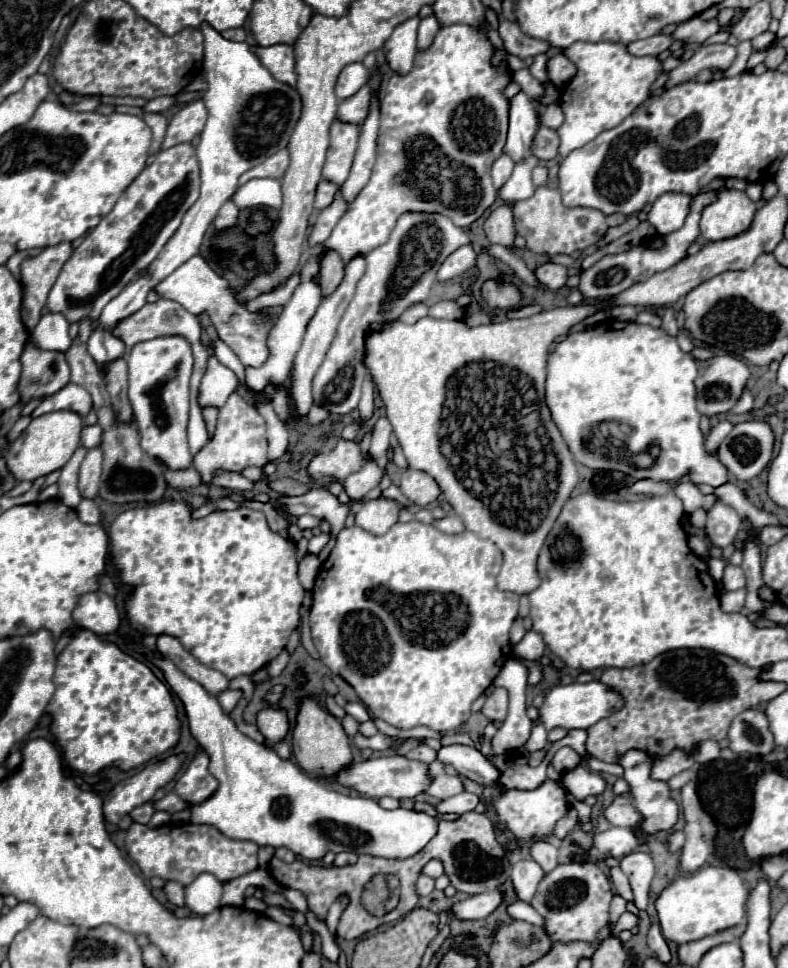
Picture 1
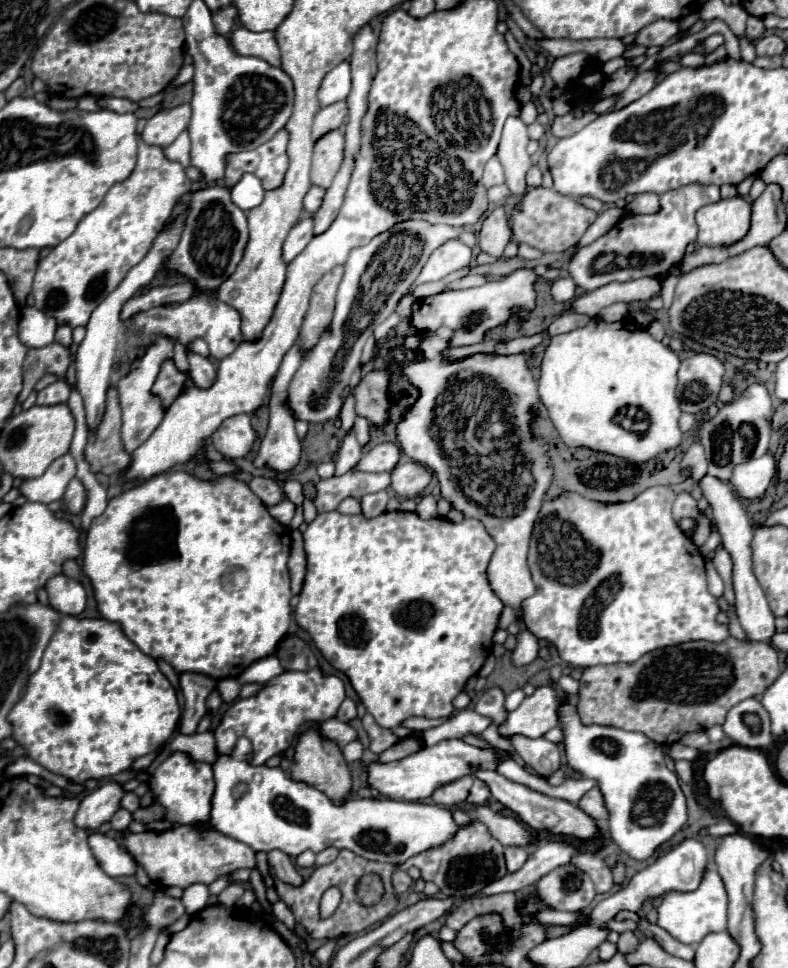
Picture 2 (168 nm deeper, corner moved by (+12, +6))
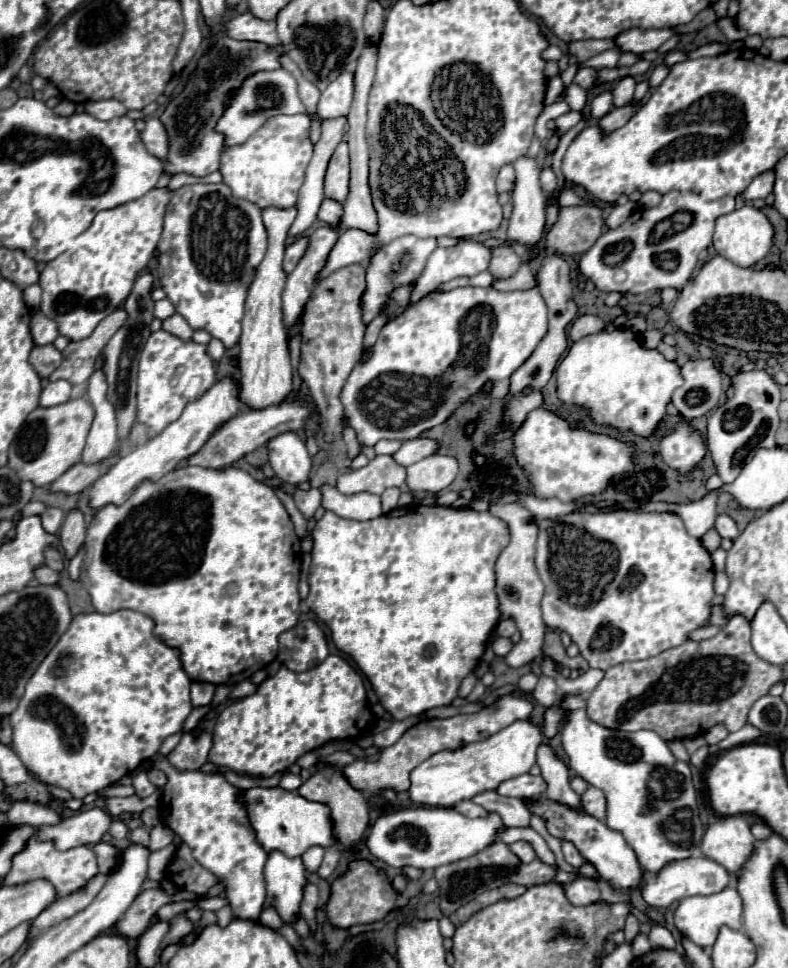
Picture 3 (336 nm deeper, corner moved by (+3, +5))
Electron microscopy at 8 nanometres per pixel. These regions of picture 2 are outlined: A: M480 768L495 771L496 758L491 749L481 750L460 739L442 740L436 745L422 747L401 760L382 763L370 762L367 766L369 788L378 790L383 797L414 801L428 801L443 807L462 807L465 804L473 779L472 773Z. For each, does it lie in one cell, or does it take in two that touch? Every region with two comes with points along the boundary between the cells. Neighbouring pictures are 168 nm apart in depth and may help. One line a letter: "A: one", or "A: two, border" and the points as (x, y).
A: two, border (470, 775), (461, 775), (448, 783), (444, 783), (429, 797)

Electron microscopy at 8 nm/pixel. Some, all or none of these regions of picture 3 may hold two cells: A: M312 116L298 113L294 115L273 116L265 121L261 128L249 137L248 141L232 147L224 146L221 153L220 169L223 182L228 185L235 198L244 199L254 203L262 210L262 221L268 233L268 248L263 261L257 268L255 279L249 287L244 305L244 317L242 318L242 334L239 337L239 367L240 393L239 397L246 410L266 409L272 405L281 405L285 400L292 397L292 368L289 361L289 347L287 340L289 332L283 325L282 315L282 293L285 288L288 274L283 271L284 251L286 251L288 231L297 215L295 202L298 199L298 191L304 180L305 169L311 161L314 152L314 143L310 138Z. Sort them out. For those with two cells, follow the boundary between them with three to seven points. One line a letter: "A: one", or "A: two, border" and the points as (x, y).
A: two, border (293, 206), (288, 208), (269, 206), (262, 210)

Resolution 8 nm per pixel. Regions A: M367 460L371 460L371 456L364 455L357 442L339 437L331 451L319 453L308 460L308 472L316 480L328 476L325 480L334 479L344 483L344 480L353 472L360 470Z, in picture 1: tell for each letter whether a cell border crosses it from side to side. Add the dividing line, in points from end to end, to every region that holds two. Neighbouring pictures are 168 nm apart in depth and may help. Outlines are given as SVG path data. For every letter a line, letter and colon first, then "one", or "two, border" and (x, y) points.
A: one

